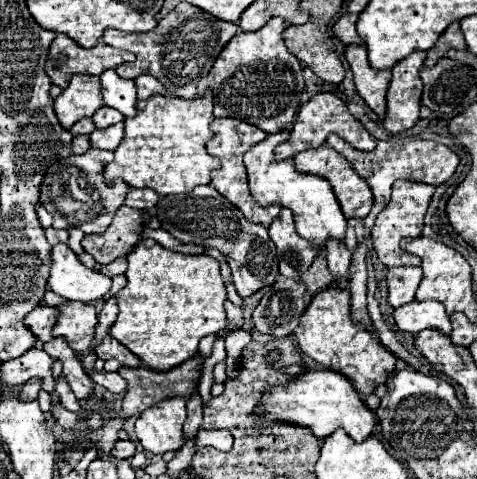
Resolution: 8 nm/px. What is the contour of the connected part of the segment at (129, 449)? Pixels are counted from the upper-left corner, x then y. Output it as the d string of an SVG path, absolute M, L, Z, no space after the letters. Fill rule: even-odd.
M118 441L114 445L114 449L110 451L110 455L116 459L130 459L134 455L134 451L136 451L136 445L132 441Z

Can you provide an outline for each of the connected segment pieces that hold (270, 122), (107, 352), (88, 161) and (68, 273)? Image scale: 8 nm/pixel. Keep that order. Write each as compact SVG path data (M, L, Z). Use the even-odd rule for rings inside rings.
M272 17L262 29L254 33L238 31L236 37L232 37L232 41L222 49L220 57L206 77L214 93L214 117L234 117L240 121L248 121L266 133L278 133L294 121L294 115L300 107L300 93L304 91L304 77L300 61L284 45L284 29L286 21L280 17Z
M110 335L96 347L96 355L104 361L106 359L118 359L124 367L134 367L134 369L142 367L142 361L136 355L132 355L122 343L116 343Z
M88 149L84 155L70 155L48 169L42 183L42 205L52 213L54 229L78 227L84 233L104 233L108 229L116 209L124 205L124 197L128 195L128 185L124 185L124 181L116 181L114 185L104 181L102 169L108 161L112 161L110 151ZM58 187L68 189L62 199L58 199Z
M58 243L50 253L48 287L64 299L94 303L110 291L112 279L84 267L68 245Z

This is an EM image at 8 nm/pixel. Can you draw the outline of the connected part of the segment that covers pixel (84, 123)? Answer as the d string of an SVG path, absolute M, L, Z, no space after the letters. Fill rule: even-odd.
M80 119L78 123L74 123L72 125L72 129L70 129L70 133L76 137L76 135L90 135L94 131L94 123L92 123L92 119Z

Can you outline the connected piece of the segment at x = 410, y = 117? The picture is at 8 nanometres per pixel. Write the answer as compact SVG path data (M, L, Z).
M412 53L400 65L392 69L392 81L388 87L388 111L384 127L390 133L404 133L412 129L420 117L422 81L420 67L424 65L426 53Z

